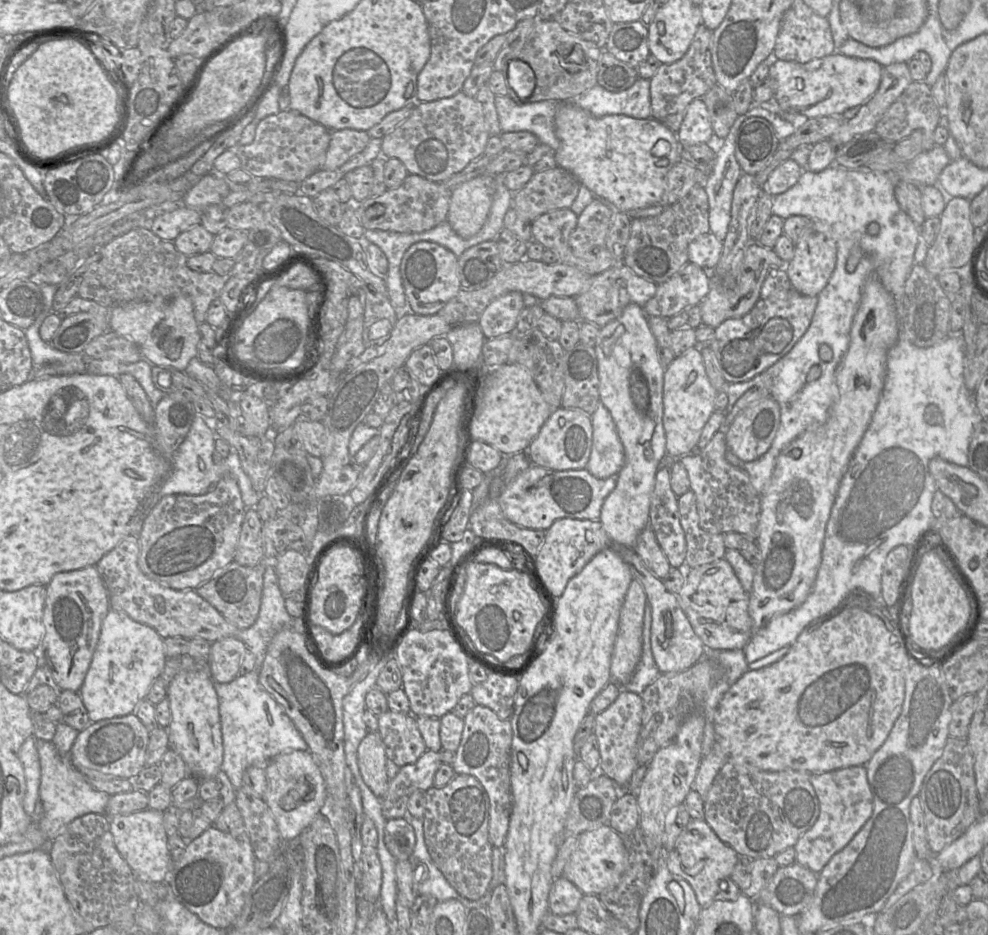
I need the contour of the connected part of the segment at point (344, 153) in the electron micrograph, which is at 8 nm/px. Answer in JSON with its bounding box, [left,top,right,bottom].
[322,128,370,170]

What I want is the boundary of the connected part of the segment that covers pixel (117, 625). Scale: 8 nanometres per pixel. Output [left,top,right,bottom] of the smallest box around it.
[79,608,166,721]

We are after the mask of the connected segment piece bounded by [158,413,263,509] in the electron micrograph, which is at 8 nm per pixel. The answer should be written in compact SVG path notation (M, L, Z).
M195 413L189 432L172 456L171 473L158 494L158 501L164 496L173 494L204 495L214 488L225 474L231 474L238 484L246 509L254 508L257 505L263 494L254 490L250 479L241 467L238 453L234 447L230 446L229 455L223 463L214 464L212 454L215 450L216 437L212 422L205 421L201 415Z

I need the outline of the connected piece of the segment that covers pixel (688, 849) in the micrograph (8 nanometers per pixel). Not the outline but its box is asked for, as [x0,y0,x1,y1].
[666,819,739,908]

